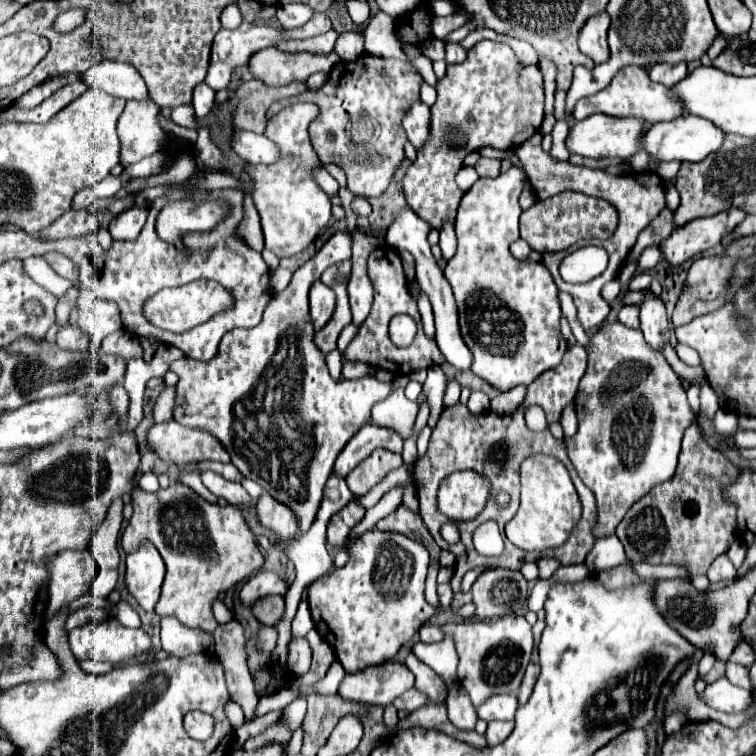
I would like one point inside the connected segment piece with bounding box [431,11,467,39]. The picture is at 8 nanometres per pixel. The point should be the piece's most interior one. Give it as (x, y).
(442, 26)

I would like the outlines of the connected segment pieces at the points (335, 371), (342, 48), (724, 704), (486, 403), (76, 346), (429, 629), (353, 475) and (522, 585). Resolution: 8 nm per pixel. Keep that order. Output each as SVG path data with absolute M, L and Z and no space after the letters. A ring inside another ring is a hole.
M339 349L329 351L327 357L325 357L325 361L327 361L327 367L329 367L331 377L333 379L339 379L341 377L341 353L339 353Z
M347 31L347 33L339 35L333 51L343 61L355 61L355 57L359 57L359 53L363 53L363 49L365 49L363 43L365 43L363 33L359 33L359 31Z
M727 677L715 683L709 683L703 693L697 693L697 697L703 703L707 703L711 709L717 709L723 713L741 713L753 701L753 695L749 695L749 691L729 683Z
M475 390L470 395L467 407L473 414L486 412L490 409L490 399L486 393Z
M69 325L57 333L57 345L65 351L85 353L89 347L89 337L77 325Z
M427 623L427 625L419 631L419 635L420 640L424 643L437 642L443 639L439 627L437 627L437 625L431 625L431 623Z
M375 449L375 453L371 453L347 475L347 487L354 495L364 496L371 491L373 485L382 481L391 469L401 467L401 463L401 455L391 453L387 449Z
M493 567L483 571L471 587L475 619L485 621L495 615L521 611L527 605L529 587L519 571Z

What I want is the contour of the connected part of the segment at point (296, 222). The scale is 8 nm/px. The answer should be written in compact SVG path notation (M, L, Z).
M293 103L275 115L267 123L263 135L277 145L281 159L271 165L245 167L251 179L251 197L261 217L265 249L273 251L277 257L293 257L307 249L331 219L331 201L313 179L313 171L323 167L323 163L313 151L307 133L307 121L311 121L311 113L315 113L315 105Z

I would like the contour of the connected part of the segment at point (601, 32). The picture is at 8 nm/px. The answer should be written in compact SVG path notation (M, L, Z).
M603 11L591 17L579 33L579 49L595 63L605 63L609 59L607 29L609 29L609 15Z

